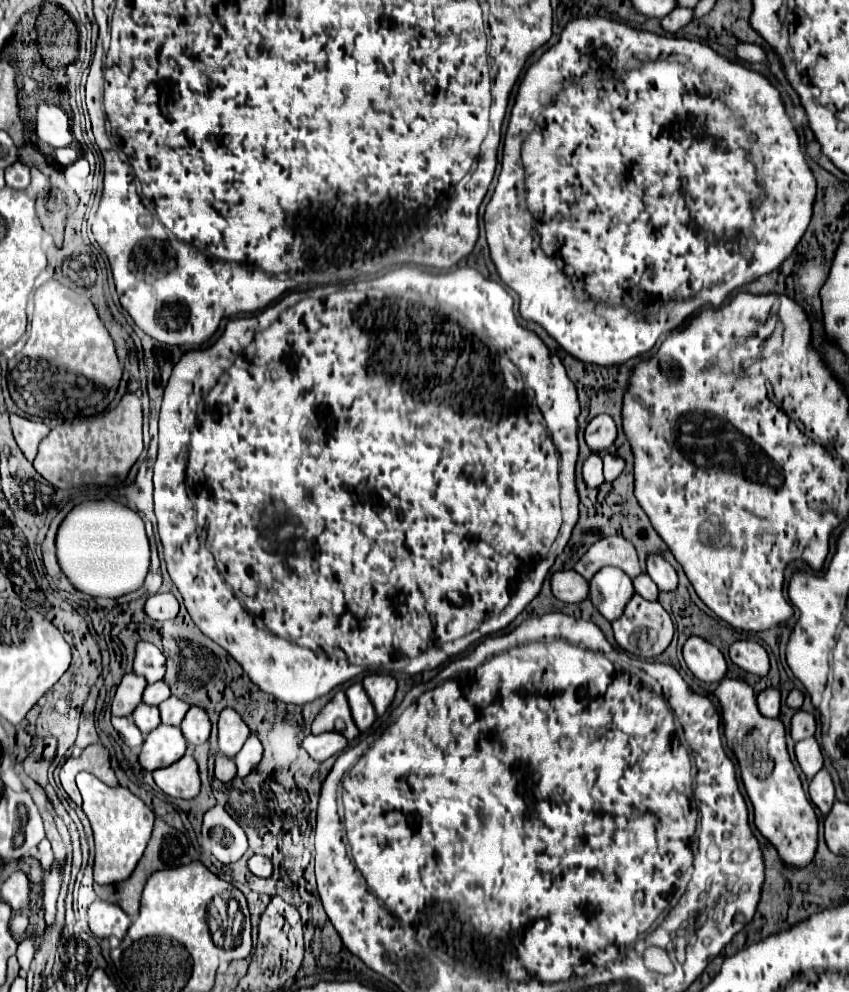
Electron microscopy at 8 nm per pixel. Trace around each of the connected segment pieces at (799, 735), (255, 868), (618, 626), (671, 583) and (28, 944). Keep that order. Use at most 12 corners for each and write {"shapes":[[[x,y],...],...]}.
{"shapes":[[[797,710],[789,734],[793,742],[815,734],[813,714]],[[253,856],[249,870],[257,876],[269,876],[273,864],[265,856]],[[635,594],[613,622],[617,644],[659,656],[675,626],[659,602]],[[657,554],[647,558],[647,574],[661,592],[677,588],[675,568]],[[25,938],[17,948],[21,970],[29,970],[35,948],[33,940]]]}

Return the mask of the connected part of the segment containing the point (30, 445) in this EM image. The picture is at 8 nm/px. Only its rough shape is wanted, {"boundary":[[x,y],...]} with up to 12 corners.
{"boundary":[[11,414],[11,428],[25,458],[33,462],[37,446],[49,434],[43,422]]}

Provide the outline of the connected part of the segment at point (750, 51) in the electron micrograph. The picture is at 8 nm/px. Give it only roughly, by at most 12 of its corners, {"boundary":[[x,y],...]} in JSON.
{"boundary":[[739,44],[735,52],[745,62],[763,62],[765,50],[757,44]]}

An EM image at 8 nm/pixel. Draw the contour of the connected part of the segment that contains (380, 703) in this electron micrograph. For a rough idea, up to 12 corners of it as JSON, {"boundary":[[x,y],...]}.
{"boundary":[[367,674],[363,688],[377,716],[393,702],[397,682],[391,674]]}

